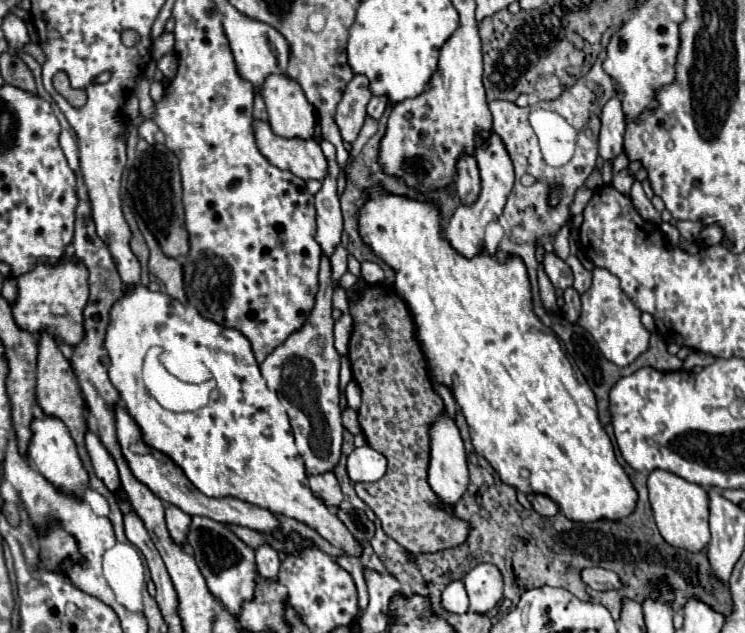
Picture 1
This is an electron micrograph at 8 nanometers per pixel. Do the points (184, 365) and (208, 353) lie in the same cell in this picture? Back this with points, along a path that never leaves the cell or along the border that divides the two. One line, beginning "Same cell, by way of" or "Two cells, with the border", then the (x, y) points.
Same cell, by way of (196, 355)

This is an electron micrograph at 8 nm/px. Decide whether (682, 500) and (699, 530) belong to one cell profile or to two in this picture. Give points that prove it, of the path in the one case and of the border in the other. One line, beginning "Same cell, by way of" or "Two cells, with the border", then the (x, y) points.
Same cell, by way of (692, 515)

